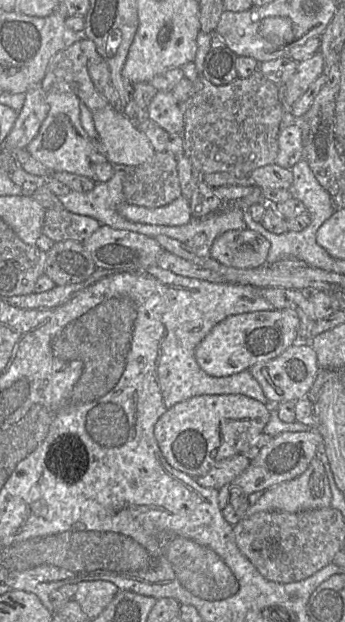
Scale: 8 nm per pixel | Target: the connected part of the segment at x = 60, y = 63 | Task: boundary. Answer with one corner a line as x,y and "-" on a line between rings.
85,38
73,43
57,52
50,60
46,75
41,81
42,90
46,95
50,93
73,93
91,111
106,108
109,106
108,101
98,93
89,75
90,64
102,59
104,58
98,53
92,40

